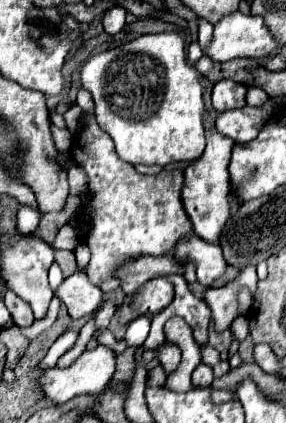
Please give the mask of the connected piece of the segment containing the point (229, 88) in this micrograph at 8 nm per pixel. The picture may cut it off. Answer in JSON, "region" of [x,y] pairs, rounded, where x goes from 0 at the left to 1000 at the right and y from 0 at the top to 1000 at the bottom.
{"region":[[[762,189],[741,208],[741,251],[755,265],[860,251],[860,203],[818,189]]]}

